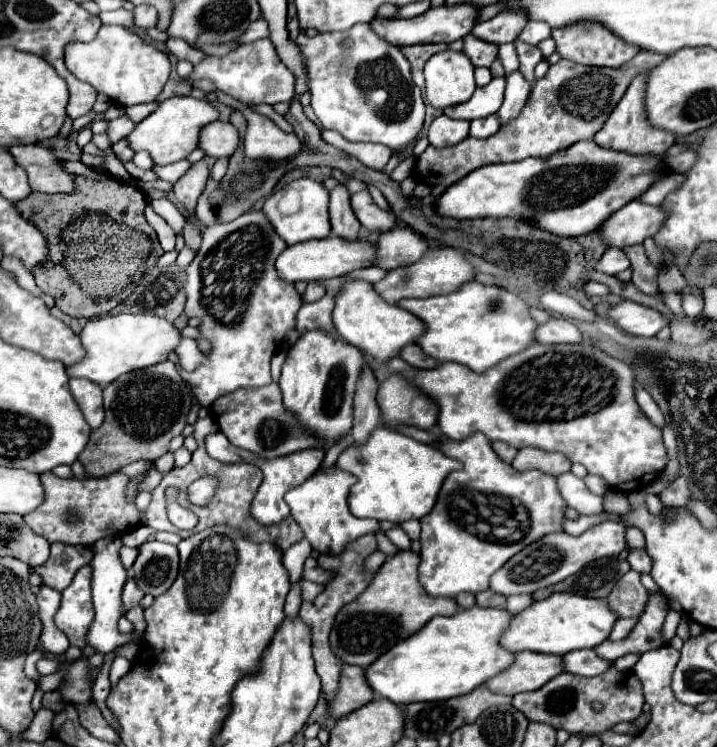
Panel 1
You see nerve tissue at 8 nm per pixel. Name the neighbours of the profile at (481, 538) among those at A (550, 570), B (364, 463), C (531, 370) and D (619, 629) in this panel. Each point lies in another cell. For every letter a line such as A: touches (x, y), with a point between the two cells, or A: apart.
A: touches (519, 551)
B: touches (444, 478)
C: touches (466, 436)
D: apart

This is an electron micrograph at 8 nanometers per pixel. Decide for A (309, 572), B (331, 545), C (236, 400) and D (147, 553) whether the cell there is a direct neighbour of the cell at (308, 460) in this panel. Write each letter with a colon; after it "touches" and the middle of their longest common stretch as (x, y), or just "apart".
A: apart
B: touches (292, 488)
C: touches (289, 453)
D: apart

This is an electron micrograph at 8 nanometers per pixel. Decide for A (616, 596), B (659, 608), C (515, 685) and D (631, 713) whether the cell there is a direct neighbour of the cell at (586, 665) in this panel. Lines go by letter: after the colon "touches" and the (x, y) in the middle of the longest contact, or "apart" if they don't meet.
A: apart
B: touches (601, 656)
C: touches (563, 663)
D: touches (588, 676)

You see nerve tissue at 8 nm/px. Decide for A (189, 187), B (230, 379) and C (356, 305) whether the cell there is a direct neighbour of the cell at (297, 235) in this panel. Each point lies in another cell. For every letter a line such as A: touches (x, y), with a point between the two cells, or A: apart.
A: apart
B: touches (273, 226)
C: apart

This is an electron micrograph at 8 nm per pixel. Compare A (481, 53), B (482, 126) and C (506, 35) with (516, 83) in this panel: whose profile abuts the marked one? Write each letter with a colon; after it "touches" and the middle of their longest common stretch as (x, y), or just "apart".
A: apart
B: touches (498, 120)
C: apart

